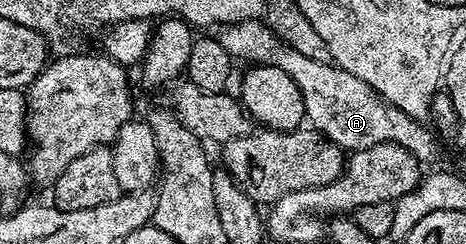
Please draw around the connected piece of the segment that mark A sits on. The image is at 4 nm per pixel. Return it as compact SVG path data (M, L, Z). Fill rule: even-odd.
M263 20L239 21L233 25L222 25L218 29L218 40L234 59L257 61L257 66L286 71L304 93L306 121L317 133L323 133L345 151L370 149L382 143L394 143L406 147L421 163L432 161L440 153L436 137L424 126L423 120L411 117L394 107L374 92L358 75L336 68L326 61L306 59L298 51L279 40L272 28Z

